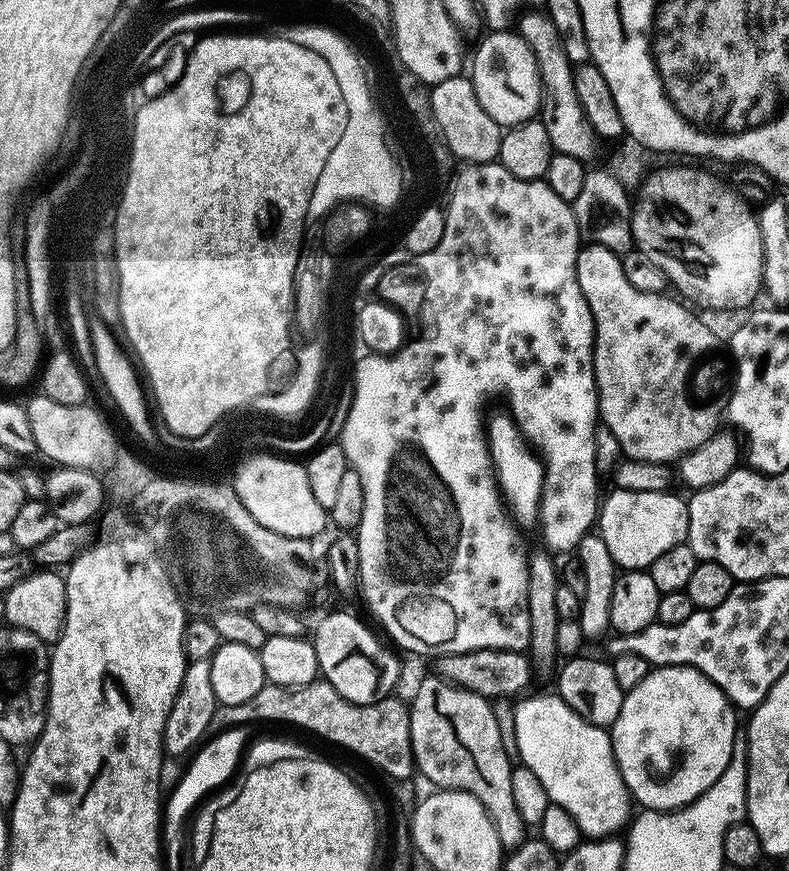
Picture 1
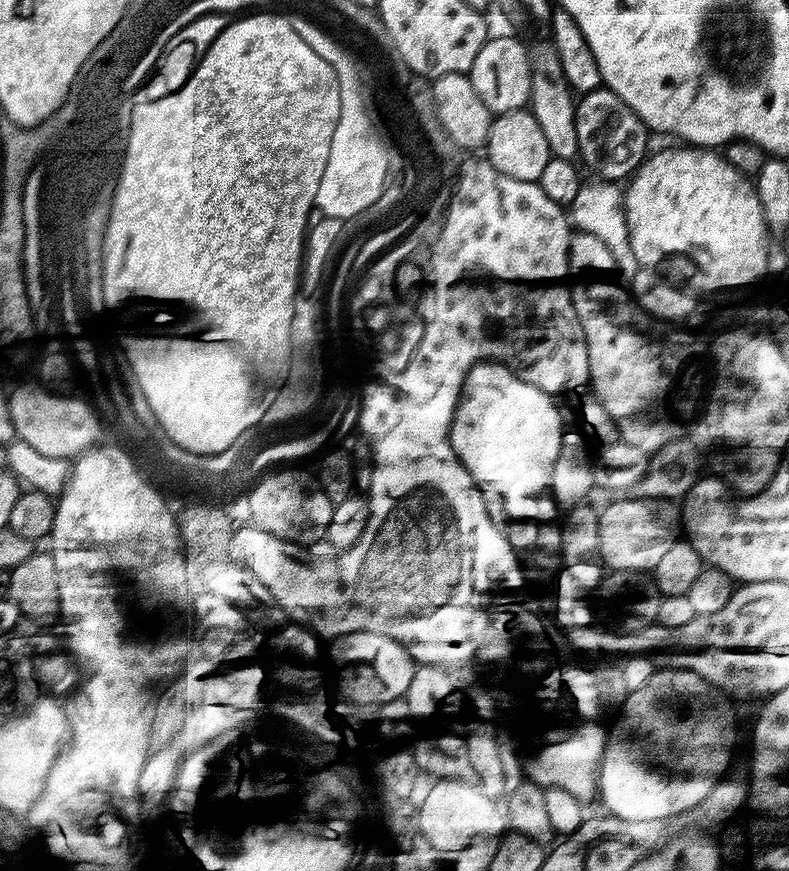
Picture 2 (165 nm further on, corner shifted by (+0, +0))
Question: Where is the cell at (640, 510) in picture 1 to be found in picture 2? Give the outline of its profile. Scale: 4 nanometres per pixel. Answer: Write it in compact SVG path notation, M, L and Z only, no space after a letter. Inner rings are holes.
M624 498L613 499L616 501L600 512L600 559L618 572L647 573L655 569L658 558L677 539L677 513L672 513L673 505L667 500L620 499Z

